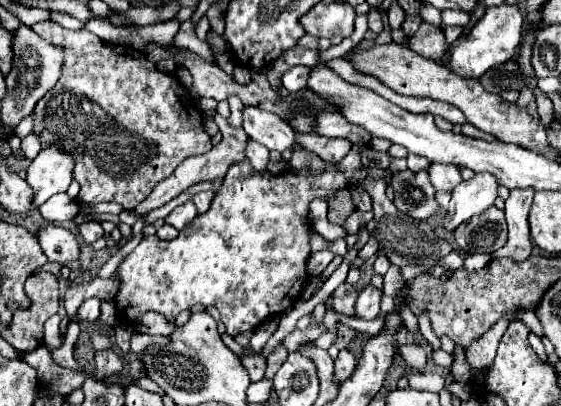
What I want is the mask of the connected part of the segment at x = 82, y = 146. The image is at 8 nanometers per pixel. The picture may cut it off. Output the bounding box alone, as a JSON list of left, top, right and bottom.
[31,21,213,211]

